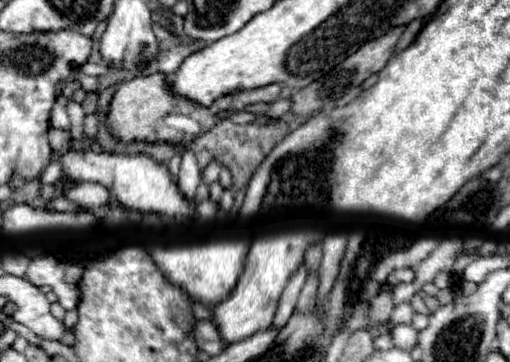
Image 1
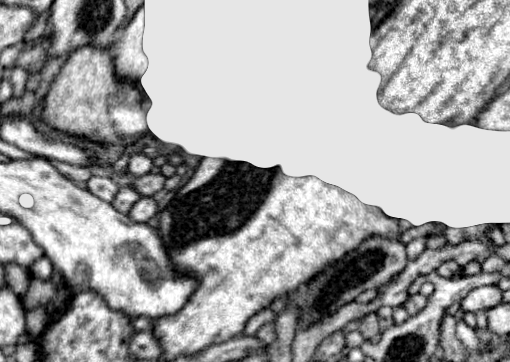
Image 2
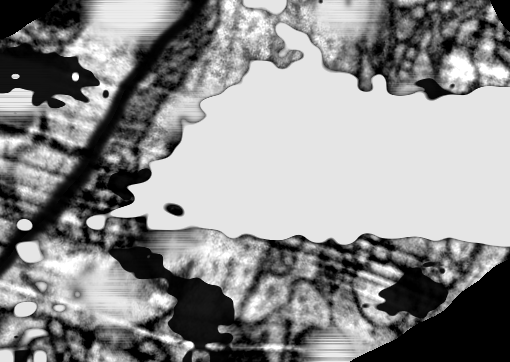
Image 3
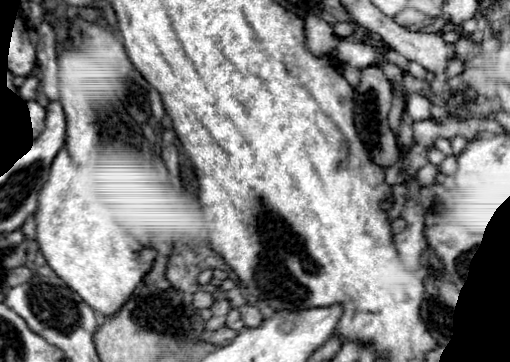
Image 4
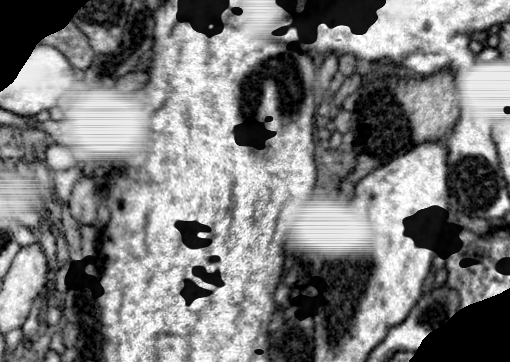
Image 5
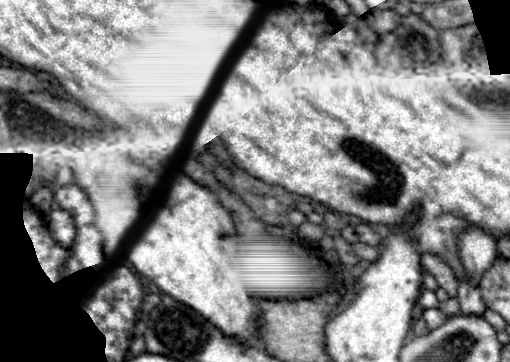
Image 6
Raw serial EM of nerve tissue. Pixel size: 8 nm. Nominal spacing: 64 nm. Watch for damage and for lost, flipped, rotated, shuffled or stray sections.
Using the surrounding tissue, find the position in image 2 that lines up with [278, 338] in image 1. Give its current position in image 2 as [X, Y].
[235, 353]

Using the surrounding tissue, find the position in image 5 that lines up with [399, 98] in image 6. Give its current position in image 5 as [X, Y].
[182, 82]

